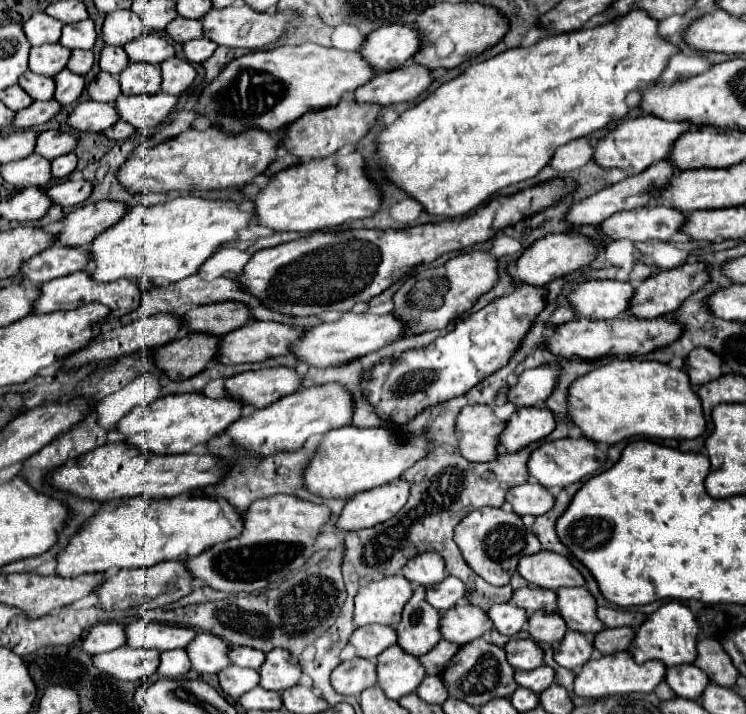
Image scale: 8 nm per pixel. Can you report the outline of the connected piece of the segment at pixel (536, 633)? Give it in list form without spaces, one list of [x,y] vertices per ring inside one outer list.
[[[535,612],[529,618],[529,634],[537,642],[561,642],[567,632],[565,620],[557,612]]]

